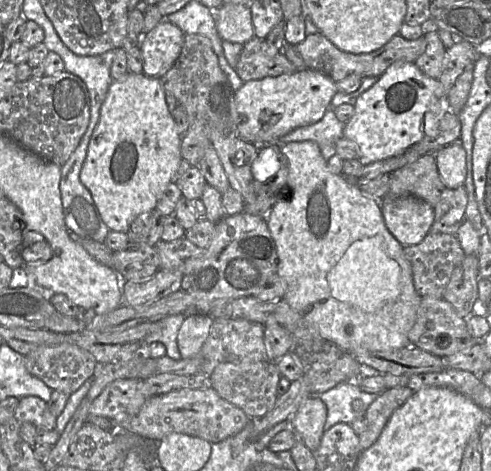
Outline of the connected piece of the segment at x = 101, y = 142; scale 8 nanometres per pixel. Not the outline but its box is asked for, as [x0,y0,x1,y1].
[80,72,183,233]

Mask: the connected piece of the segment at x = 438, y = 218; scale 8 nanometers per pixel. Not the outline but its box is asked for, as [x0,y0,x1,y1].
[430,187,468,235]

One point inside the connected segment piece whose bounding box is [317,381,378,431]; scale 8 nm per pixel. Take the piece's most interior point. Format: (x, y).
(338, 400)

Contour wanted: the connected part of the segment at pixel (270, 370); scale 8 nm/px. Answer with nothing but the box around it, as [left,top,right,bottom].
[209,361,281,419]

